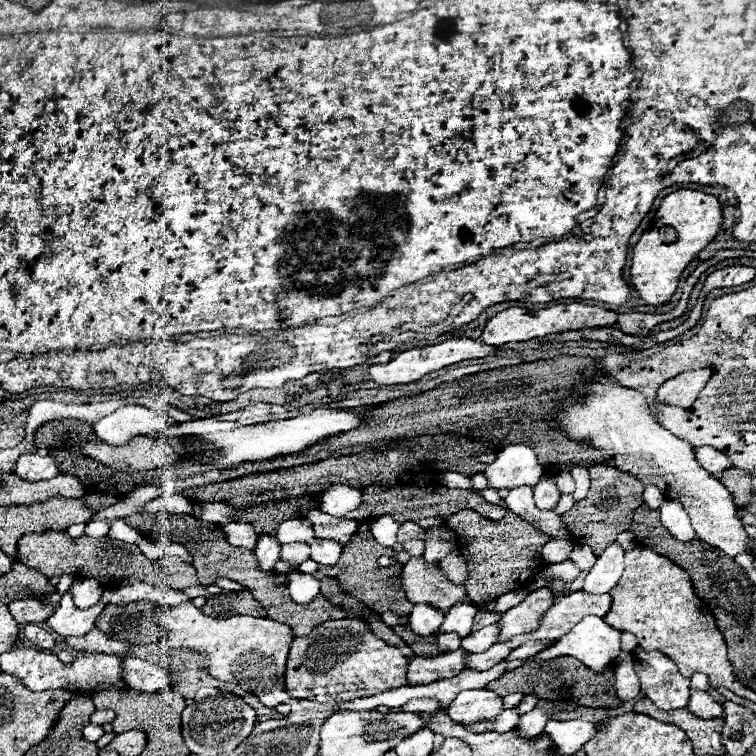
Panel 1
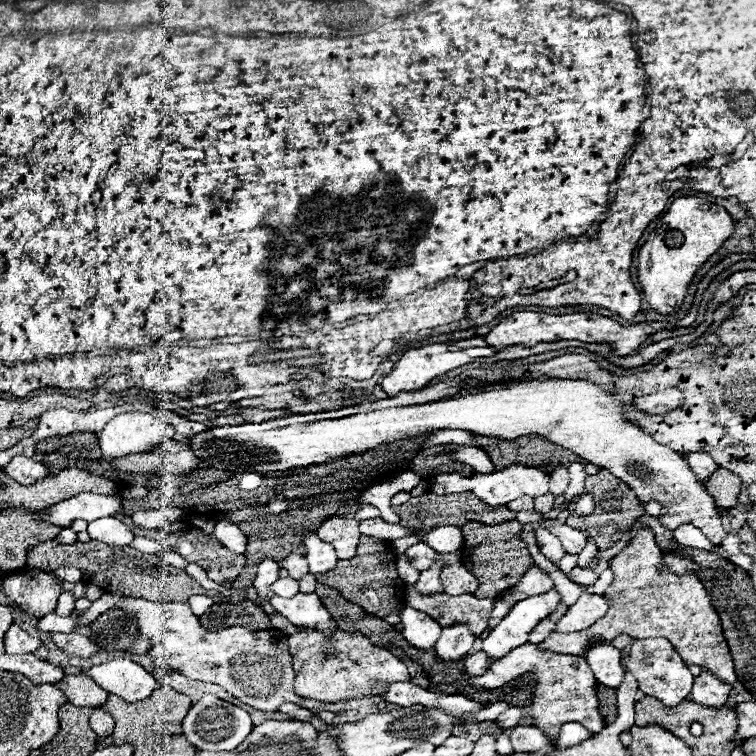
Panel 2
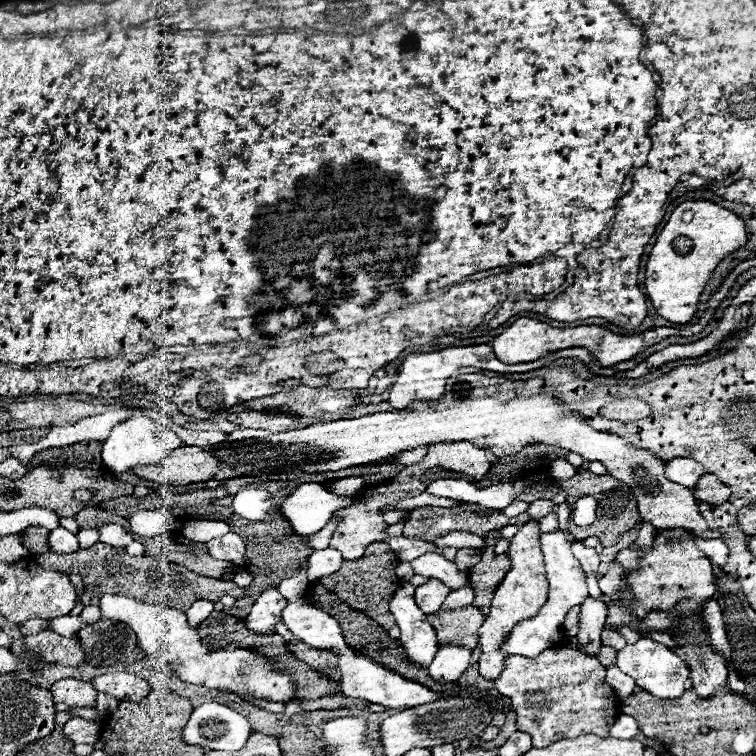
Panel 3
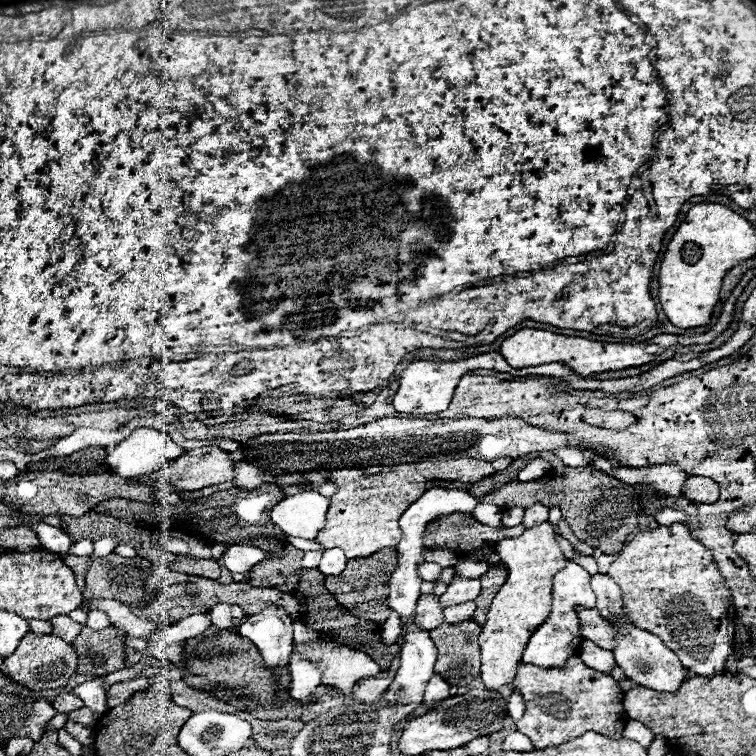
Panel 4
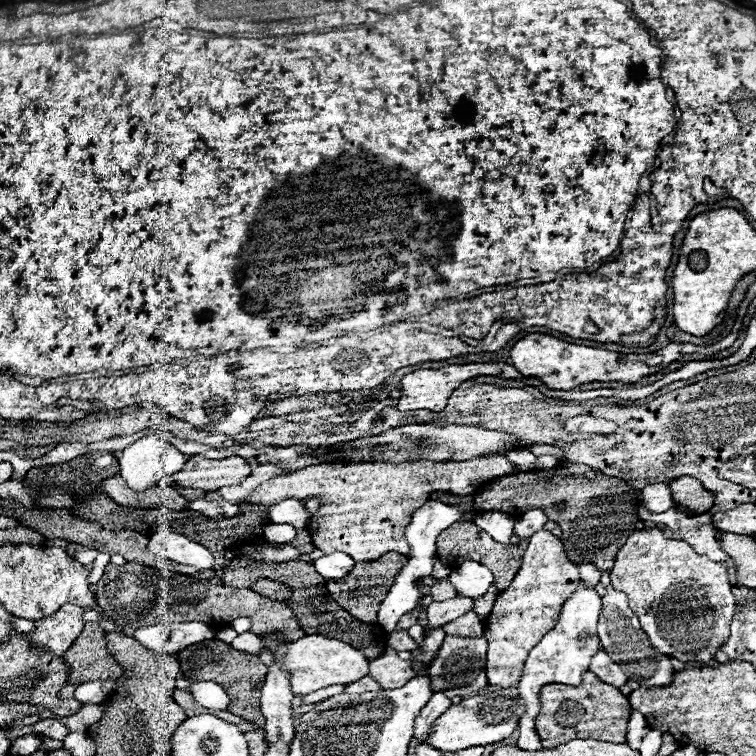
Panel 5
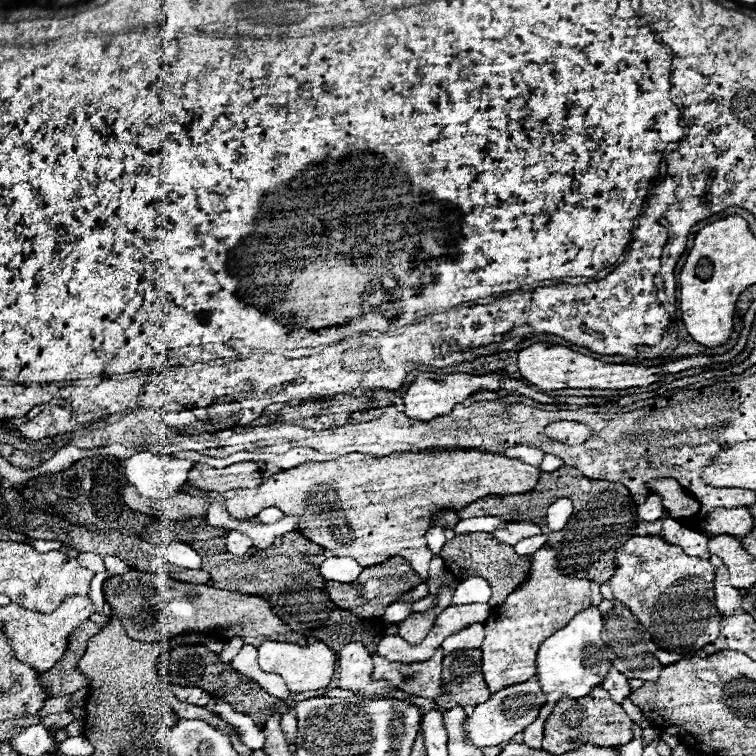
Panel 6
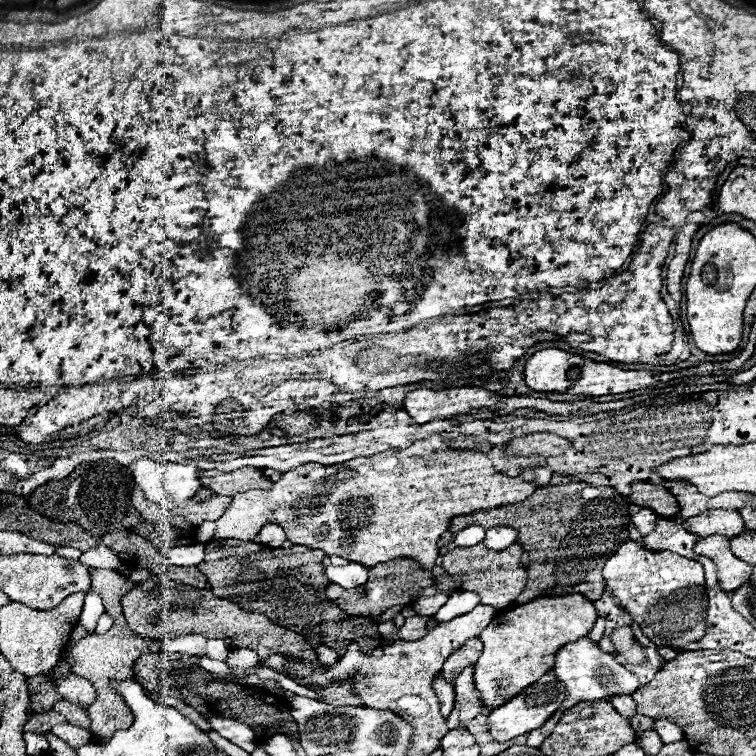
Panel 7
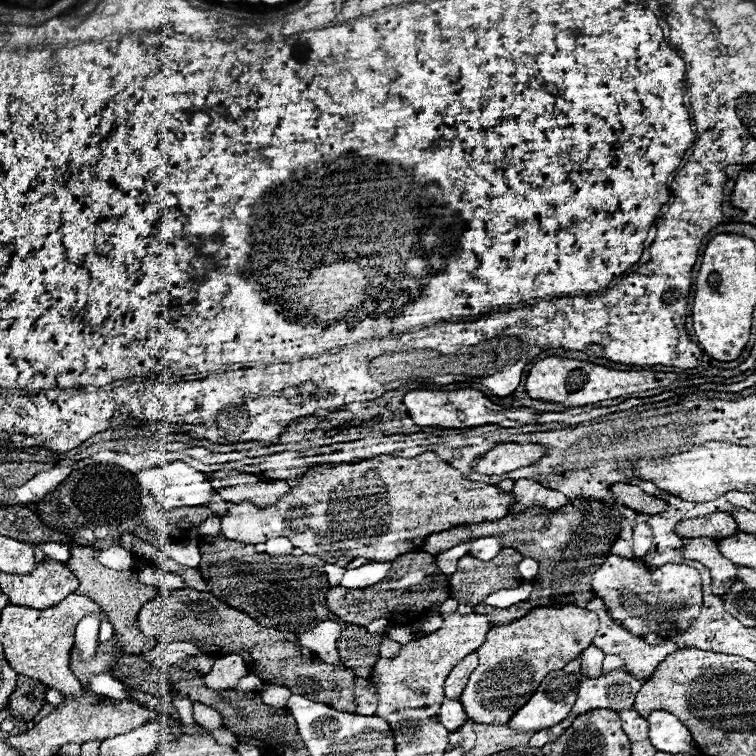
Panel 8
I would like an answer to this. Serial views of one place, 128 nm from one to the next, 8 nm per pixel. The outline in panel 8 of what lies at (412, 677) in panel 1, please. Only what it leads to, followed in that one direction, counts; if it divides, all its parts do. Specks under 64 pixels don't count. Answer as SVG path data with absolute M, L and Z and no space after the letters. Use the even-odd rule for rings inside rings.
M574 604L560 608L534 608L520 620L492 626L486 642L478 650L480 664L470 674L460 696L466 716L480 724L504 726L508 718L536 692L536 686L548 672L564 668L592 644L596 630L598 616Z

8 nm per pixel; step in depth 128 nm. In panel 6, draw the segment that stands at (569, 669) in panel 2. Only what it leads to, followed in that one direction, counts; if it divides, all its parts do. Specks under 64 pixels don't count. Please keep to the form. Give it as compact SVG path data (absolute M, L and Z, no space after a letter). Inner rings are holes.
M594 686L588 696L582 698L562 696L554 704L552 714L544 722L542 750L548 750L552 754L564 754L584 742L596 742L598 746L622 746L628 744L630 740L632 740L632 720L622 710L622 704L614 702L604 688Z

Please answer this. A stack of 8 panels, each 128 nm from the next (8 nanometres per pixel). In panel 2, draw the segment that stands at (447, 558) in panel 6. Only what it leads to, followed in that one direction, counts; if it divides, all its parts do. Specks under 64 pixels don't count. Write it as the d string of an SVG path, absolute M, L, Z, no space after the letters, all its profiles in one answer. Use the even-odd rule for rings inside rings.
M426 492L422 496L410 498L402 506L392 506L392 510L400 516L400 524L402 526L416 528L416 530L422 530L422 532L438 528L438 526L462 526L468 520L480 520L482 524L496 526L496 524L502 524L506 520L514 520L516 518L516 512L508 510L506 506L488 506L486 502L476 498L472 492L462 492L462 494L434 494L434 492Z

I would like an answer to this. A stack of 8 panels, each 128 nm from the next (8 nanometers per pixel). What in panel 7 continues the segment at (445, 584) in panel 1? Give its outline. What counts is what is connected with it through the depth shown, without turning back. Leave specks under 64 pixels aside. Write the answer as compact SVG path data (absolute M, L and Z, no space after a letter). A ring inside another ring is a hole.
M466 666L454 680L454 708L448 716L448 726L458 728L460 724L470 724L470 720L484 710L480 694L474 684L474 666Z

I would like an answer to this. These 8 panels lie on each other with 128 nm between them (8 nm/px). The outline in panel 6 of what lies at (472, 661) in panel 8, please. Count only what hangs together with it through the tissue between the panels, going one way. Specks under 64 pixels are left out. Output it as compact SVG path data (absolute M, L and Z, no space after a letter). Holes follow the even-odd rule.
M470 624L464 630L458 630L456 634L450 634L444 642L444 654L450 654L452 650L472 650L480 648L484 640L484 624Z

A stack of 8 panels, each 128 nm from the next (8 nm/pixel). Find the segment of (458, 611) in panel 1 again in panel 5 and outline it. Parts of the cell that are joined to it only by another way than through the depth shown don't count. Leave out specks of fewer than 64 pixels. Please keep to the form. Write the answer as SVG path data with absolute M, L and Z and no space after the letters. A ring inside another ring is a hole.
M440 690L440 692L434 692L430 702L420 710L418 718L416 718L416 726L414 726L414 736L424 742L428 730L430 730L430 724L440 716L444 714L444 708L448 708L452 704L452 700Z

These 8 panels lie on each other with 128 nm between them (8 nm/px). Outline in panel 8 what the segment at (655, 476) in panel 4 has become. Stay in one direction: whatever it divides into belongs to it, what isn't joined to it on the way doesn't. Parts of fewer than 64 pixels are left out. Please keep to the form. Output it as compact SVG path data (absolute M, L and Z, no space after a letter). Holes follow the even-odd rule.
M638 522L634 526L634 556L642 558L652 546L652 528L648 522Z

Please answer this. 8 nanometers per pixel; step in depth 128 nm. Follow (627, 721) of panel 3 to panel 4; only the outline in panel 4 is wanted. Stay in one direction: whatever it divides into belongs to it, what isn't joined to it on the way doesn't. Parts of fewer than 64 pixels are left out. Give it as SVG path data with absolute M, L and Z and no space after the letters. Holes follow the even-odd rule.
M628 720L628 722L626 722L626 726L624 726L624 730L622 730L622 736L628 738L628 740L640 742L644 748L648 748L650 742L654 740L654 734L652 734L644 724L640 724L640 722L636 722L636 720Z

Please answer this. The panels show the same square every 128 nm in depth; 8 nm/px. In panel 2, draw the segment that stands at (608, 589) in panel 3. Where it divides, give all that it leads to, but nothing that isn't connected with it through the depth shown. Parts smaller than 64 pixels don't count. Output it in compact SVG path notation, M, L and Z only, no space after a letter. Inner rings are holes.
M576 566L576 568L568 574L568 578L574 580L574 582L578 582L578 584L590 586L590 582L596 578L596 572L592 572L590 568L580 568L580 566Z

